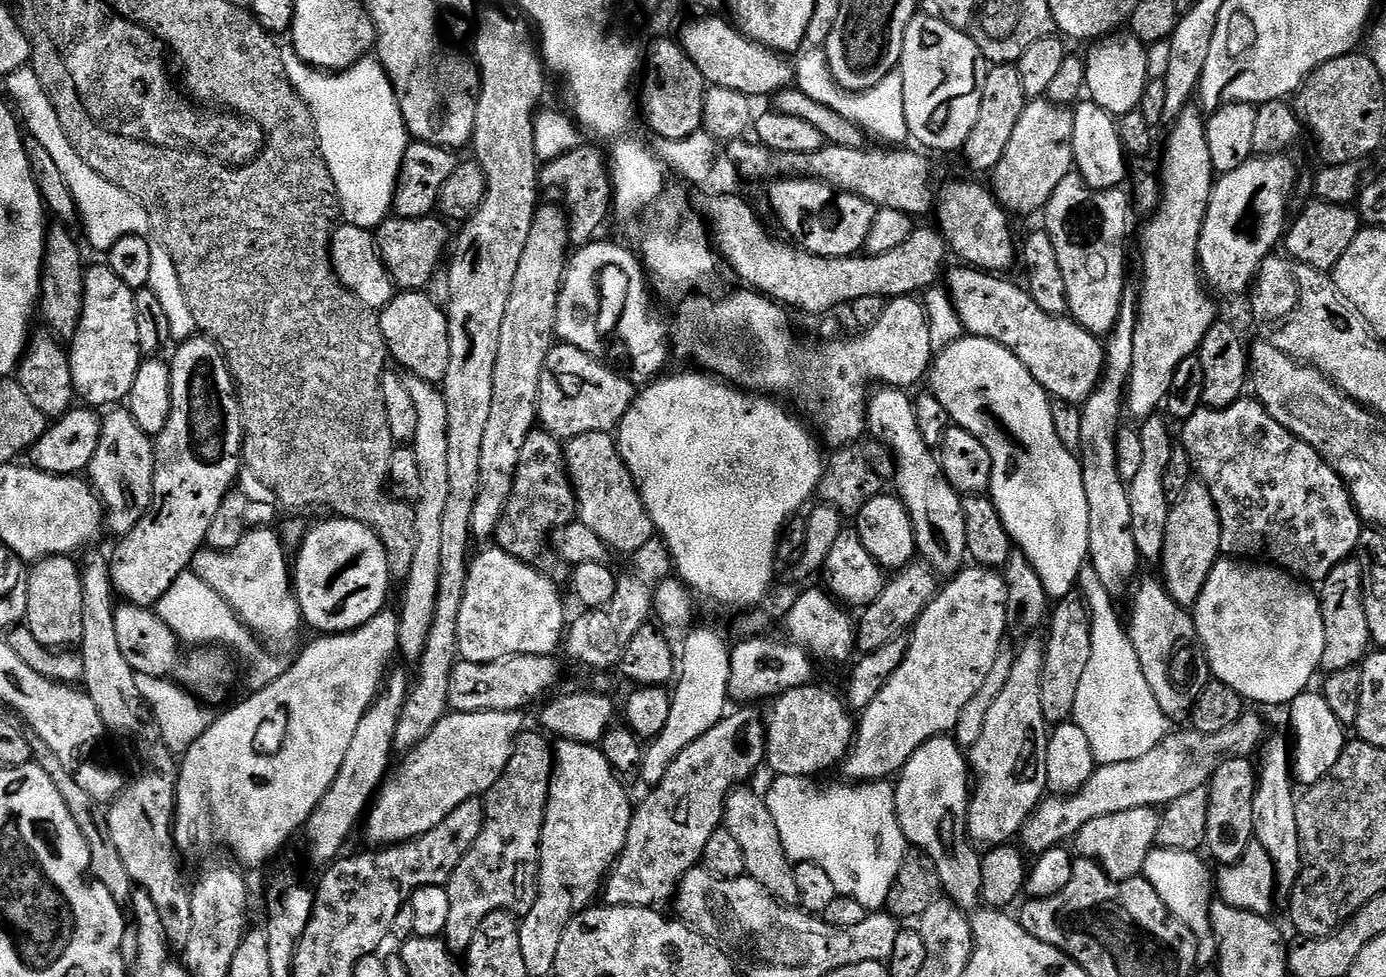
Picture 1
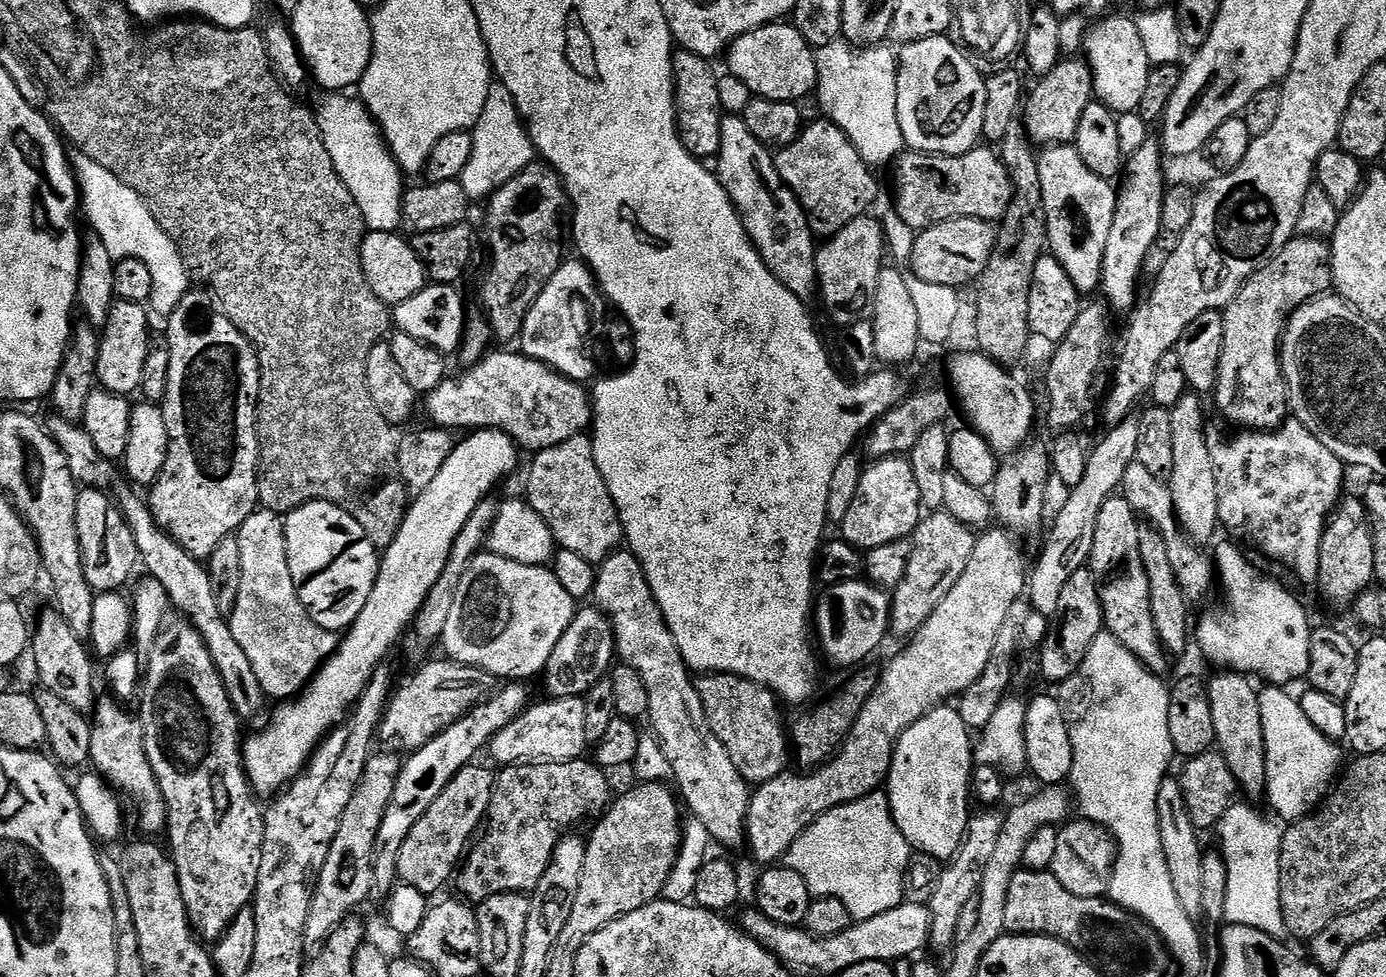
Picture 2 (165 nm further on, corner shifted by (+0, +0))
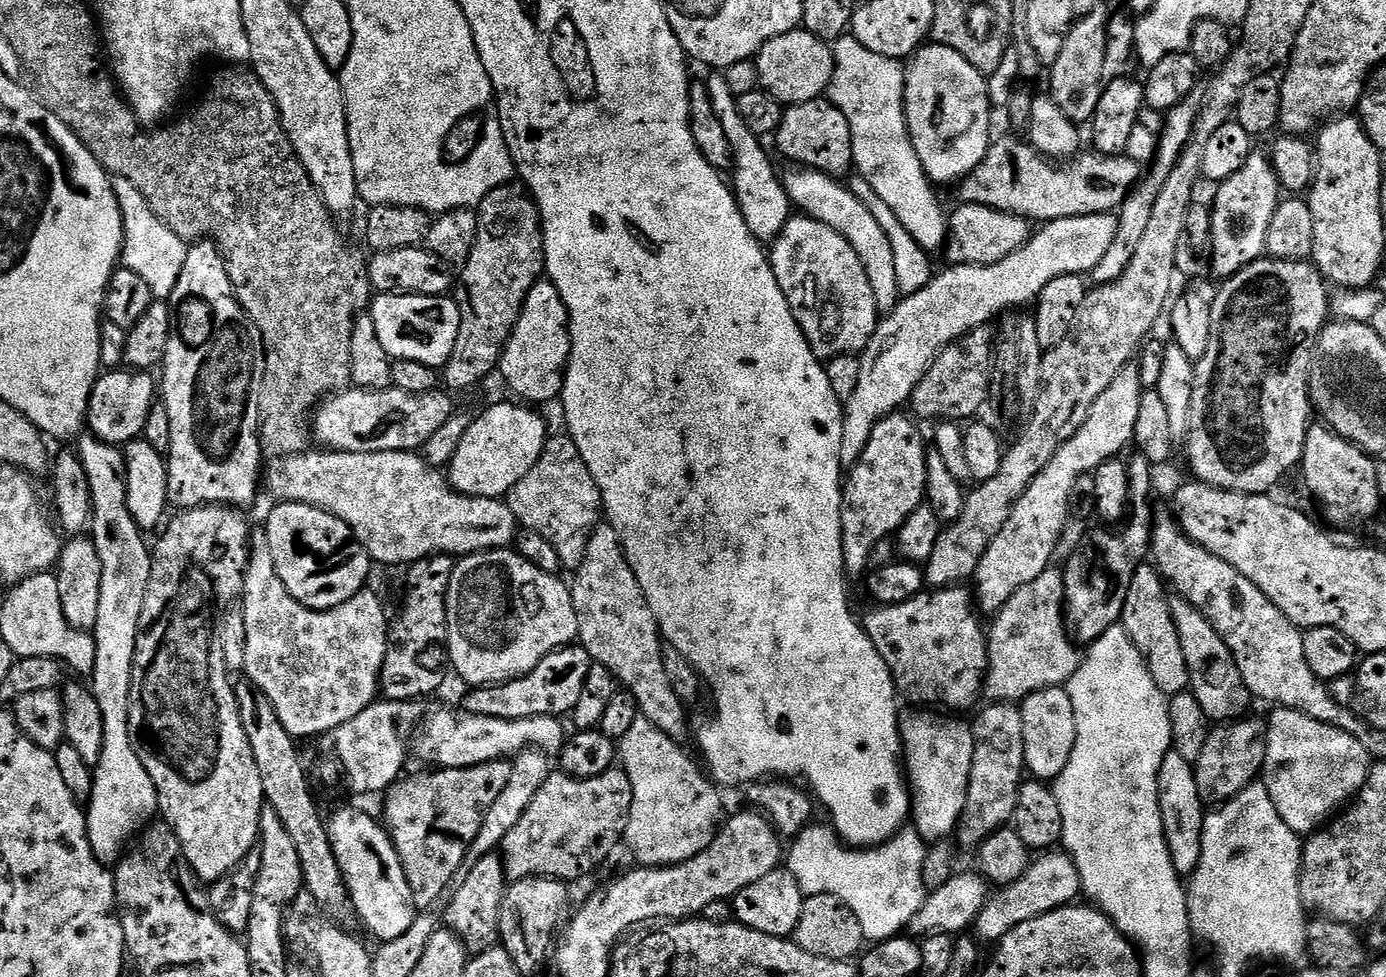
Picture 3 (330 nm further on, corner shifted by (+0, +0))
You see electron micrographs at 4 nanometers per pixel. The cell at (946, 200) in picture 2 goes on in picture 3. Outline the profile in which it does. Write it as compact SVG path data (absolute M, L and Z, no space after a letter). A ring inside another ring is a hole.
M1009 135L1002 137L1001 140L993 139L989 143L986 158L982 158L980 165L959 181L961 196L959 199L963 203L990 206L994 210L1022 216L1029 222L1035 222L1035 220L1047 222L1058 218L1074 218L1103 212L1112 214L1119 209L1142 179L1141 164L1123 154L1103 156L1101 152L1095 150L1084 150L1067 162L1053 162L1023 139L1015 140L1015 135Z

